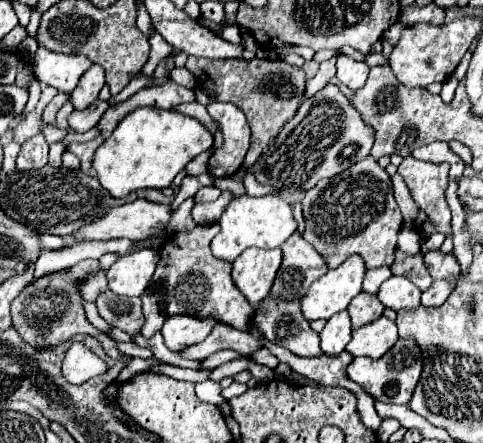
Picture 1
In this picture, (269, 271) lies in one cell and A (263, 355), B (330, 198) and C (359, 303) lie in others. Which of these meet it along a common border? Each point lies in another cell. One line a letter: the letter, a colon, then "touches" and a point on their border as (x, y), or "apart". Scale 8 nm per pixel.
A: apart
B: apart
C: apart

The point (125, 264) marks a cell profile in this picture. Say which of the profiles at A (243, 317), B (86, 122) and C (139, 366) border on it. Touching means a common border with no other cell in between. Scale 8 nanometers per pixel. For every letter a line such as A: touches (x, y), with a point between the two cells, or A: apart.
A: touches (154, 271)
B: apart
C: apart

